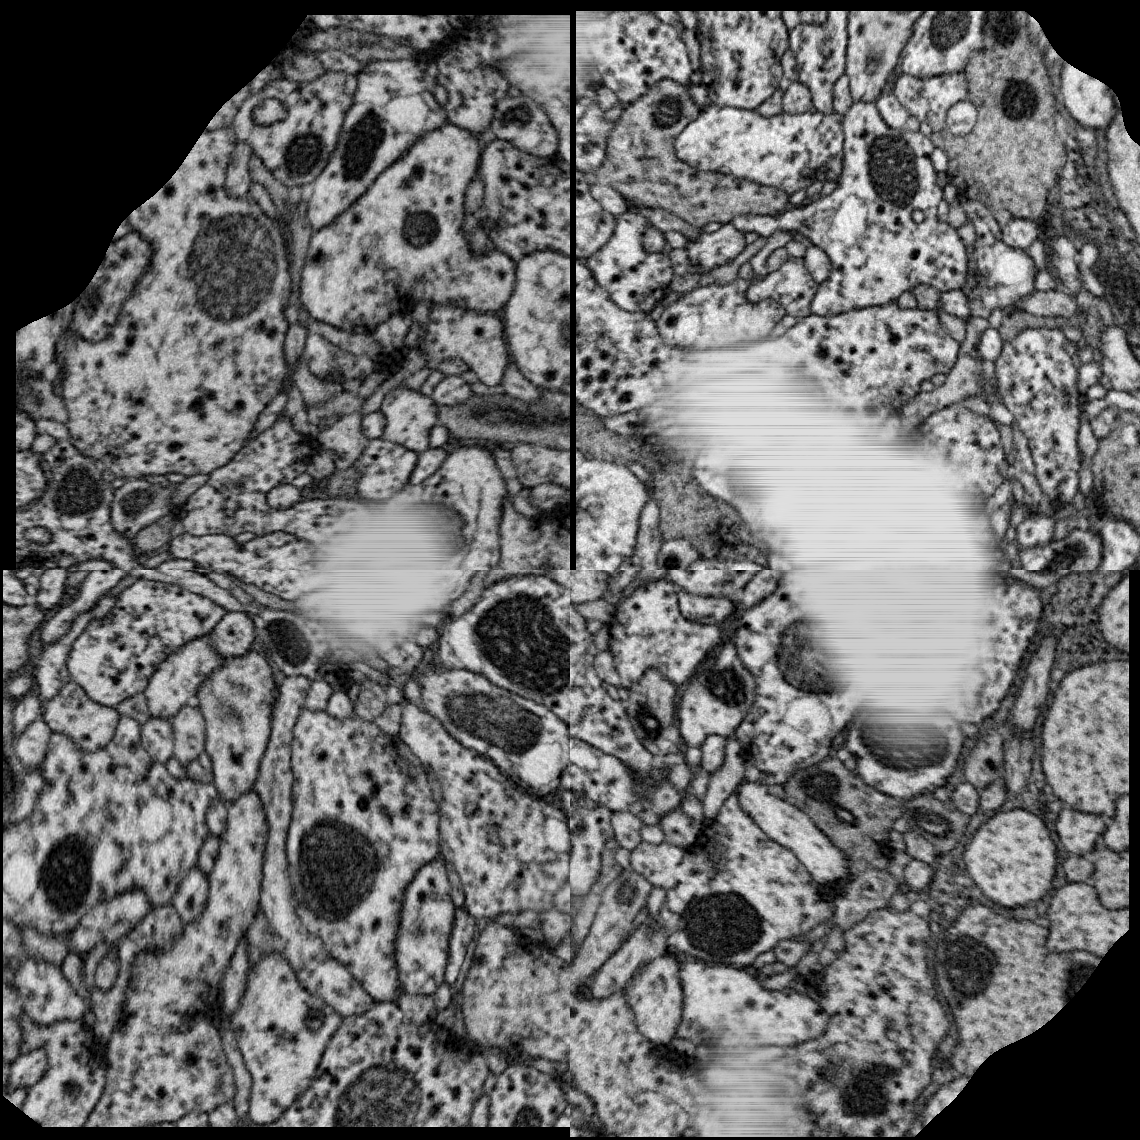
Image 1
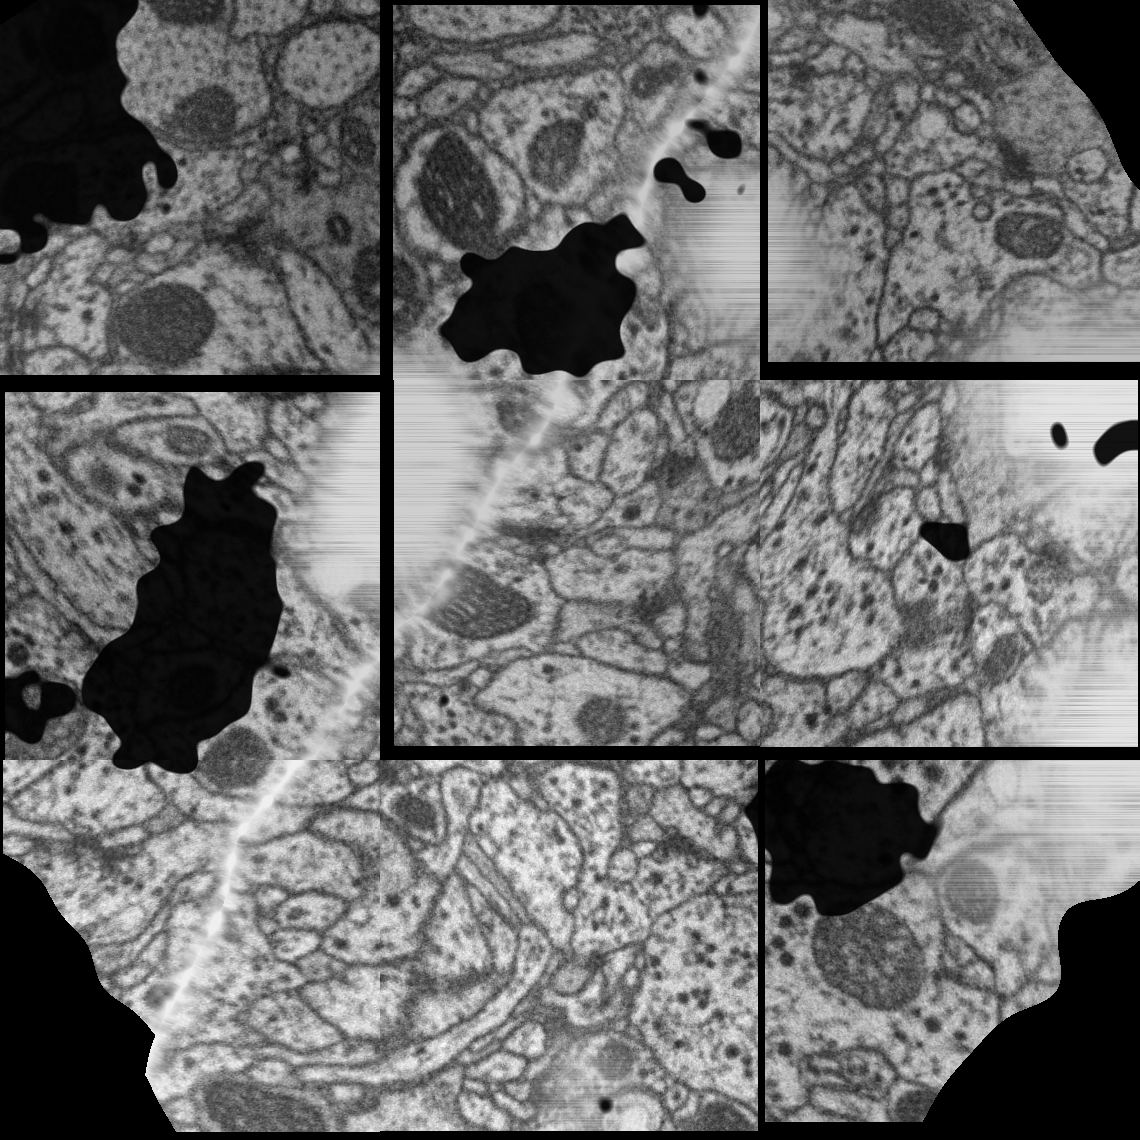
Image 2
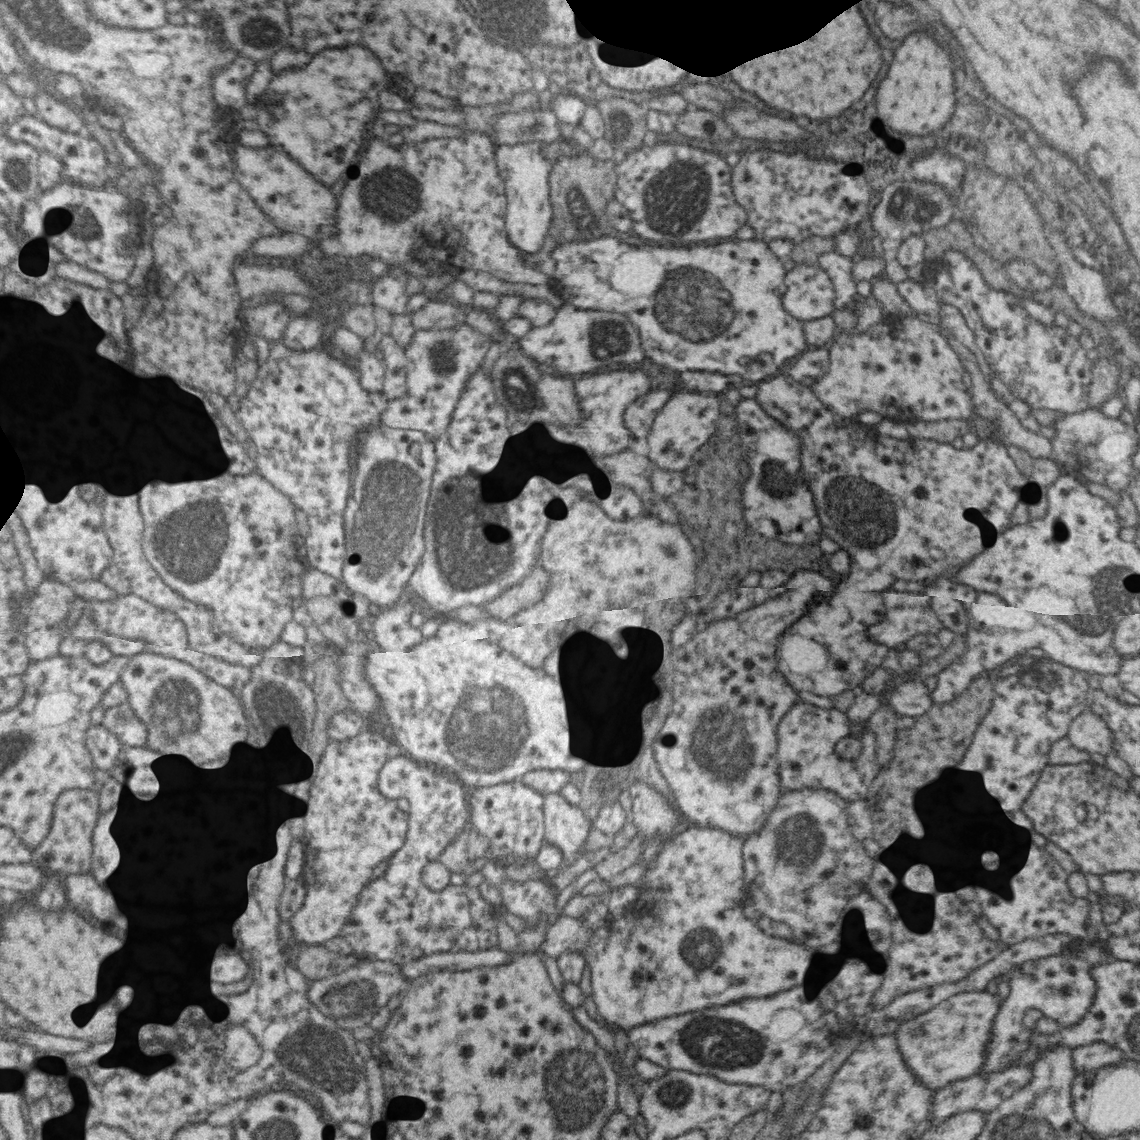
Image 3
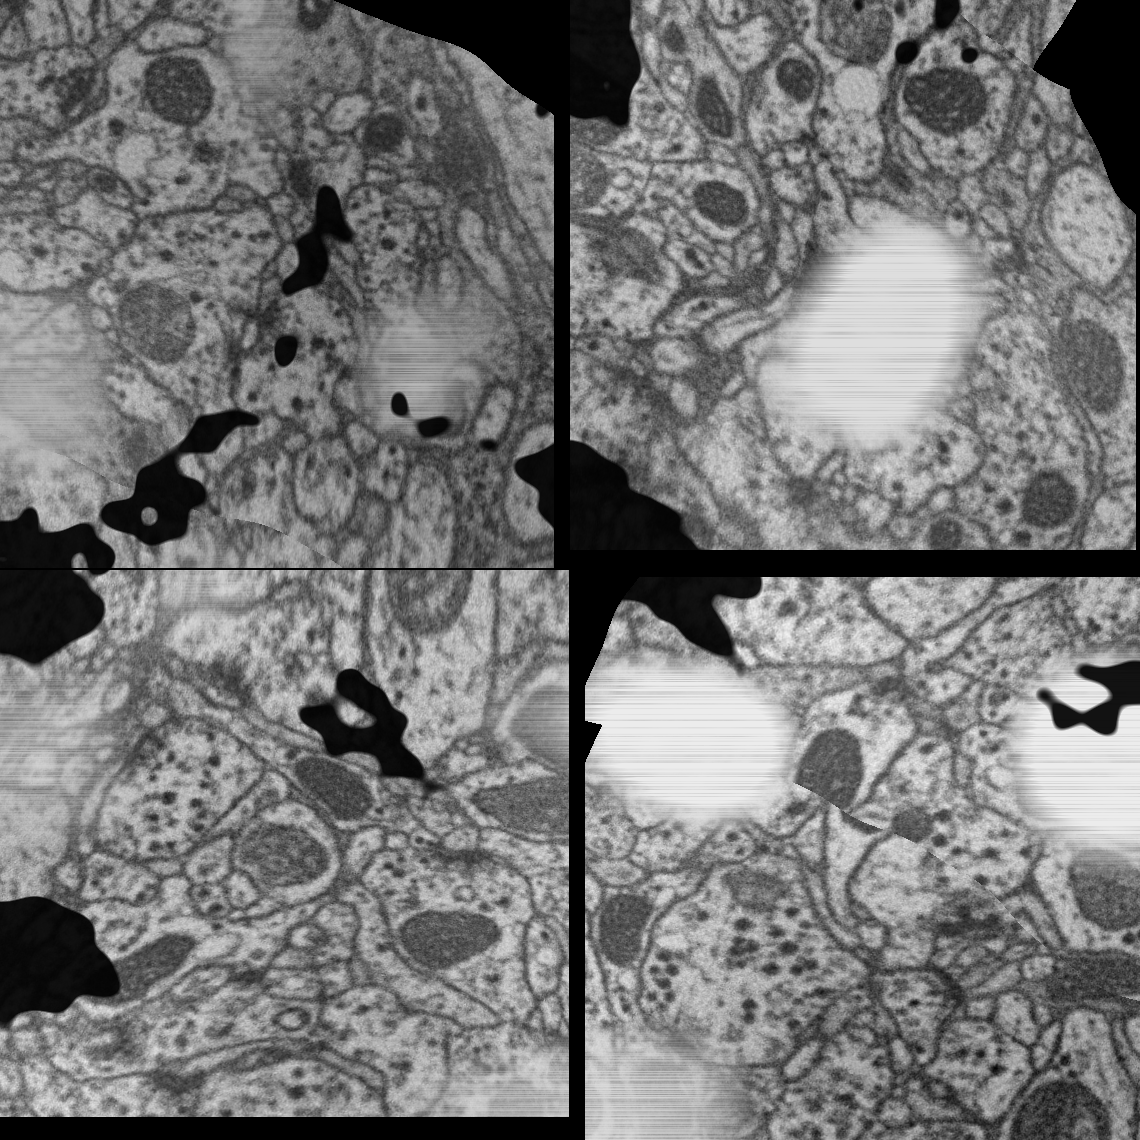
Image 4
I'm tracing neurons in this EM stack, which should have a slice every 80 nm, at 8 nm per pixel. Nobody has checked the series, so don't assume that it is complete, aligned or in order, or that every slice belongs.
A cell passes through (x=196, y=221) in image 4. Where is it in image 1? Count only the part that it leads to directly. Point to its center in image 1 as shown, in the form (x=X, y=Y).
(x=832, y=378)

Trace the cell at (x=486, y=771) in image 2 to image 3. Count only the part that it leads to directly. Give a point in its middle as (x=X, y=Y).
(x=394, y=634)

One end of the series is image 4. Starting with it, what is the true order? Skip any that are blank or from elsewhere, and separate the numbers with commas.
4, 3, 1, 2

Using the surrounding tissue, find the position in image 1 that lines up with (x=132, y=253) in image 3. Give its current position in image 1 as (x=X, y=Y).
(x=533, y=1067)

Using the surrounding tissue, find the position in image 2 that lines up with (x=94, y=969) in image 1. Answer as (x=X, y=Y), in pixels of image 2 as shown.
(x=114, y=965)

